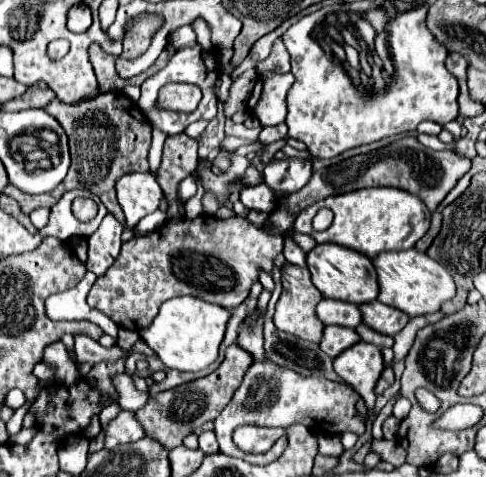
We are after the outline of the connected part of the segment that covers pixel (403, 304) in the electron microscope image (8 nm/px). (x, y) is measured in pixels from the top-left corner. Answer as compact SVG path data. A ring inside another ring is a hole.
M418 249L380 253L374 259L374 267L380 283L378 301L404 311L410 317L436 313L446 301L450 301L456 295L456 285L452 275L438 261L434 261L432 257L428 257Z

